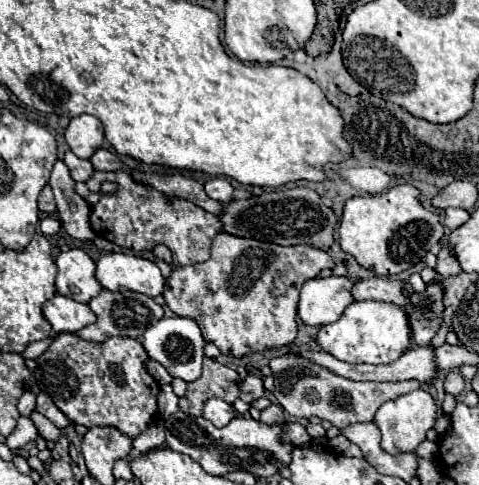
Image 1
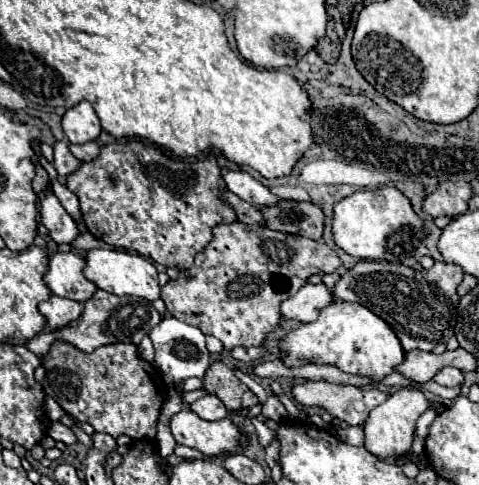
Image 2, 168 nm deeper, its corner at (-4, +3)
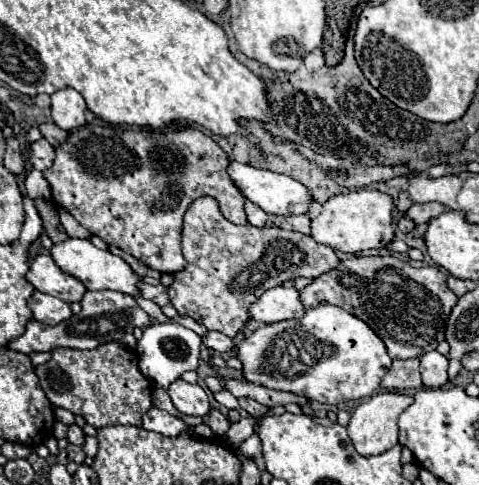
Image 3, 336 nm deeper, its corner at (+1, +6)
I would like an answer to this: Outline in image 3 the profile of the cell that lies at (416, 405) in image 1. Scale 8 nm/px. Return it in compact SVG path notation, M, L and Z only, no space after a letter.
M378 393L374 397L370 397L366 403L358 405L348 423L348 435L354 443L354 449L362 457L380 455L384 451L392 449L398 443L398 415L408 405L412 405L412 401L414 399L410 395L402 395L402 393Z

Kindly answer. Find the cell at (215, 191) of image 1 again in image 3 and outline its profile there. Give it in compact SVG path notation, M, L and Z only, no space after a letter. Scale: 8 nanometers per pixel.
M232 161L228 165L228 173L236 183L236 187L240 189L240 193L270 215L302 215L302 213L308 213L310 203L314 201L310 189L288 175L272 173L268 169L256 169L252 165L244 165L238 161Z

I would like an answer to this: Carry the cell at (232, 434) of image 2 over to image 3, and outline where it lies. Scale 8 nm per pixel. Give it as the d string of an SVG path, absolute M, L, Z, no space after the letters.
M150 407L150 411L146 411L142 415L142 429L156 431L156 433L166 435L166 437L176 437L178 433L182 433L182 429L188 429L188 425L184 421L180 421L178 417L172 417L158 407Z

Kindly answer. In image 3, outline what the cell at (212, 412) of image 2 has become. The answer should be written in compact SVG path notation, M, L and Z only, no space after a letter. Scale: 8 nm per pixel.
M176 379L168 387L168 395L170 395L174 407L180 413L194 415L194 417L204 417L210 411L208 393L198 383L186 383L184 379Z

